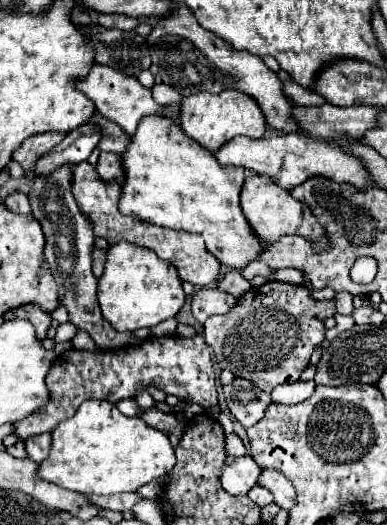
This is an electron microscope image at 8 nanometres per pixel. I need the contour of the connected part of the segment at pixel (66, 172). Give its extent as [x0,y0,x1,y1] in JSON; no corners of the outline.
[28,165,134,349]

